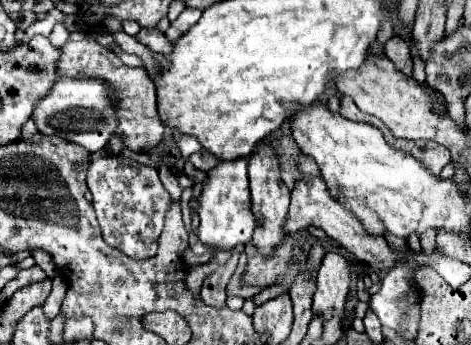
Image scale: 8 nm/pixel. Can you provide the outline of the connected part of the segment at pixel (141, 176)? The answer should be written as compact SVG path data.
M99 158L87 170L87 186L93 194L93 208L103 240L133 260L147 260L157 254L157 238L163 232L165 212L171 196L163 188L155 168L131 158Z

